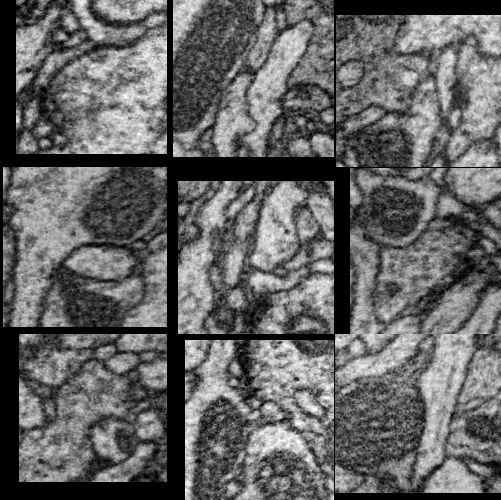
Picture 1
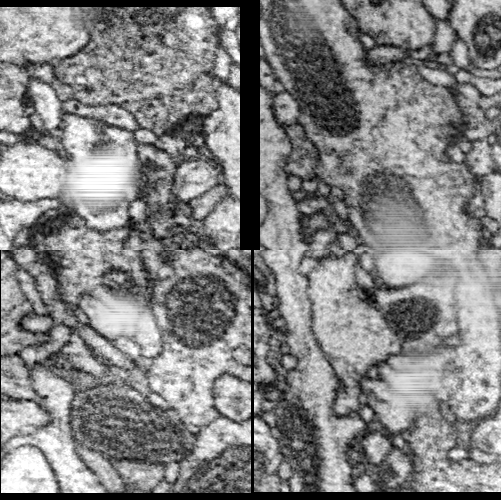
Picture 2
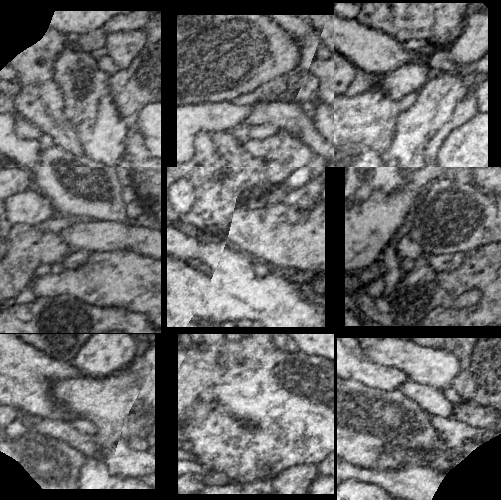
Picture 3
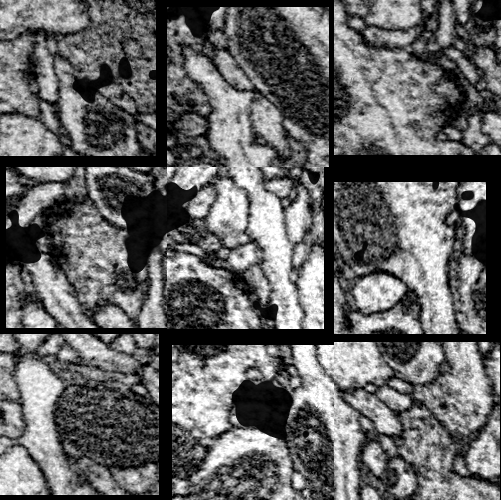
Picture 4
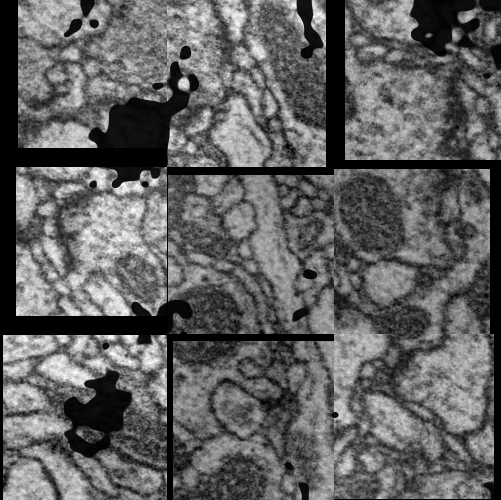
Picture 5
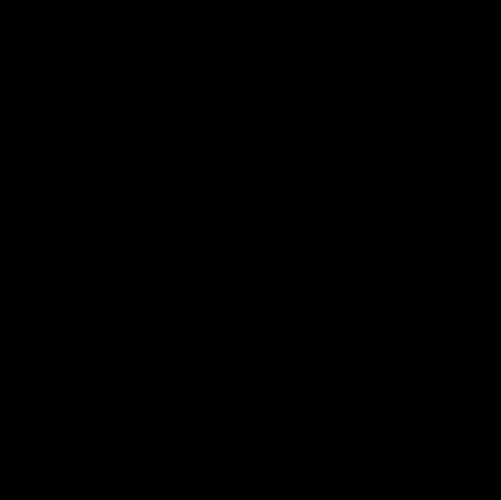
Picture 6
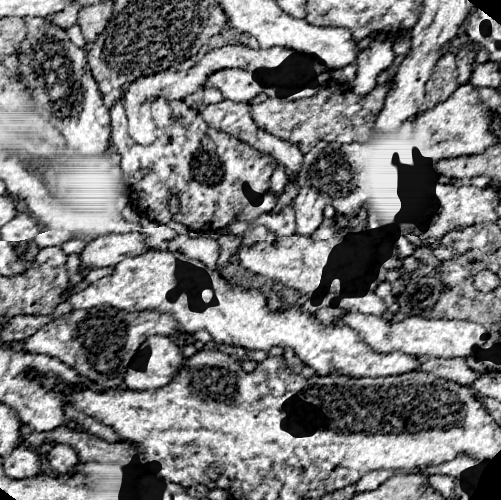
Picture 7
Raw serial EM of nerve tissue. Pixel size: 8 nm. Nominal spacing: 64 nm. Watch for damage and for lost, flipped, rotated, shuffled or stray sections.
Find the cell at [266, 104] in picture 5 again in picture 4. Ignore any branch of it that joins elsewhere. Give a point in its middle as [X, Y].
[268, 119]

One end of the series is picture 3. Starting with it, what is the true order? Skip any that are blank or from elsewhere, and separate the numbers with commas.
3, 7, 1, 4, 2, 5

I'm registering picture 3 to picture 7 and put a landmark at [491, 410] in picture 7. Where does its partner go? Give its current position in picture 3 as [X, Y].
[454, 435]

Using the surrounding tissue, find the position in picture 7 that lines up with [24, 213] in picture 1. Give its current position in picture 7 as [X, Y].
[155, 446]

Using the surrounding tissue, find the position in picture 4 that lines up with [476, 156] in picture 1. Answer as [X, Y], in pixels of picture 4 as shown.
[15, 115]

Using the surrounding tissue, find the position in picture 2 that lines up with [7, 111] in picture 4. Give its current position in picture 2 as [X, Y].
[6, 133]

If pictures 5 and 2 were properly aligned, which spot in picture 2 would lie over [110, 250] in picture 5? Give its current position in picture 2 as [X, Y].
[94, 260]

